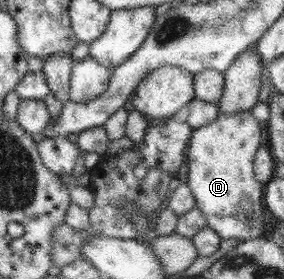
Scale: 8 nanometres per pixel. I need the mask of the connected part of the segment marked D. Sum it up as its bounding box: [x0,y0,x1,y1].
[183,110,266,241]

